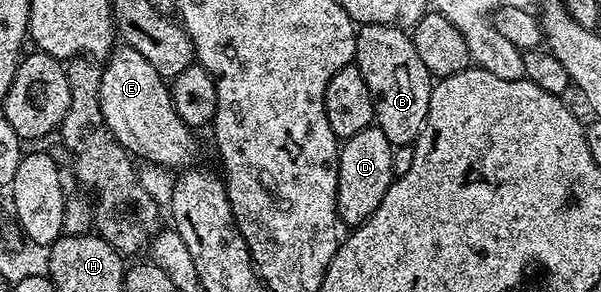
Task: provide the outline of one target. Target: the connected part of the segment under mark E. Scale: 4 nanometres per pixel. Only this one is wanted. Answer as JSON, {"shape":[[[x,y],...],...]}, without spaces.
{"shape":[[[119,44],[105,58],[102,68],[102,78],[99,85],[100,110],[103,111],[103,123],[115,138],[135,158],[143,157],[154,165],[167,165],[173,171],[181,170],[191,164],[190,156],[194,153],[194,137],[190,126],[176,115],[176,107],[170,98],[170,86],[167,78],[157,73],[155,67],[144,59],[143,55],[134,51],[132,47]]]}

